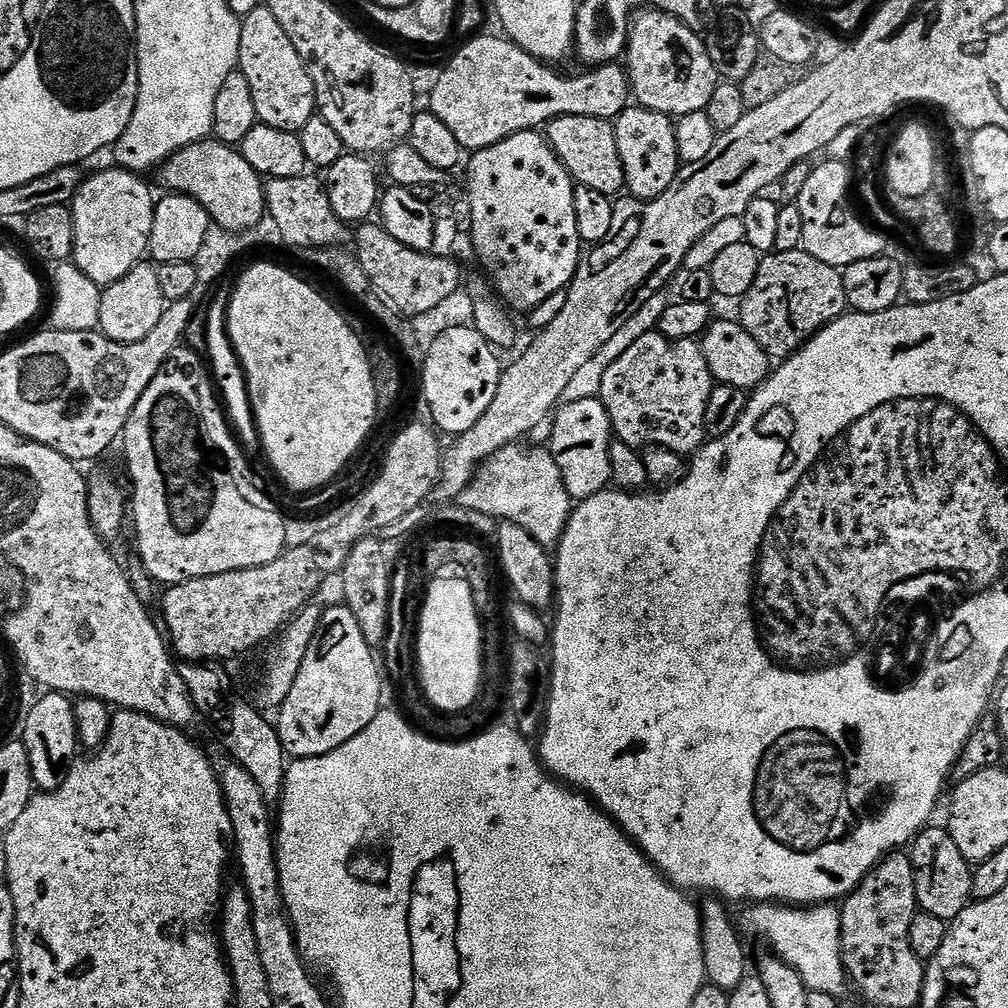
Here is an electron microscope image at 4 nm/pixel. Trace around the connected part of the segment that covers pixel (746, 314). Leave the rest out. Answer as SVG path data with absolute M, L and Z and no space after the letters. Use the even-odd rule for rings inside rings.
M773 252L758 266L754 286L739 301L739 324L762 346L769 357L783 362L800 351L816 333L849 311L844 273L826 262L818 262L809 252Z

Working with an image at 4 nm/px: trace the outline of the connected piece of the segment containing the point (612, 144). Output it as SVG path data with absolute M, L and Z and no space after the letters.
M560 116L556 120L548 121L546 139L577 185L590 187L591 190L600 191L611 198L619 197L619 192L625 191L622 158L618 158L616 129L609 121L581 116Z

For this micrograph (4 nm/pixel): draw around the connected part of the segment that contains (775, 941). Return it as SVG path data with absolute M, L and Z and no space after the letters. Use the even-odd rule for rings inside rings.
M760 902L748 906L744 917L739 917L738 928L745 937L761 936L771 951L798 970L809 992L821 992L843 997L850 988L842 958L842 918L835 903L815 906L793 906L779 902Z

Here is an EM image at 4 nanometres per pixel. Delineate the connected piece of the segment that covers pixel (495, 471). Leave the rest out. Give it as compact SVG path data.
M519 443L504 447L488 457L476 469L476 473L466 490L460 492L456 497L456 502L464 509L477 510L482 514L490 514L499 521L522 526L524 530L534 536L540 545L547 548L555 547L560 543L574 507L573 498L566 490L565 483L562 482L561 471L558 464L554 462L551 451L547 447L524 448Z

